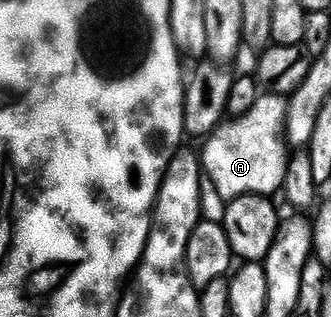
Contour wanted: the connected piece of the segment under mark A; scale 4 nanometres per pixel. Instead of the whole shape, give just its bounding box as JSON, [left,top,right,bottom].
[200,92,288,201]

